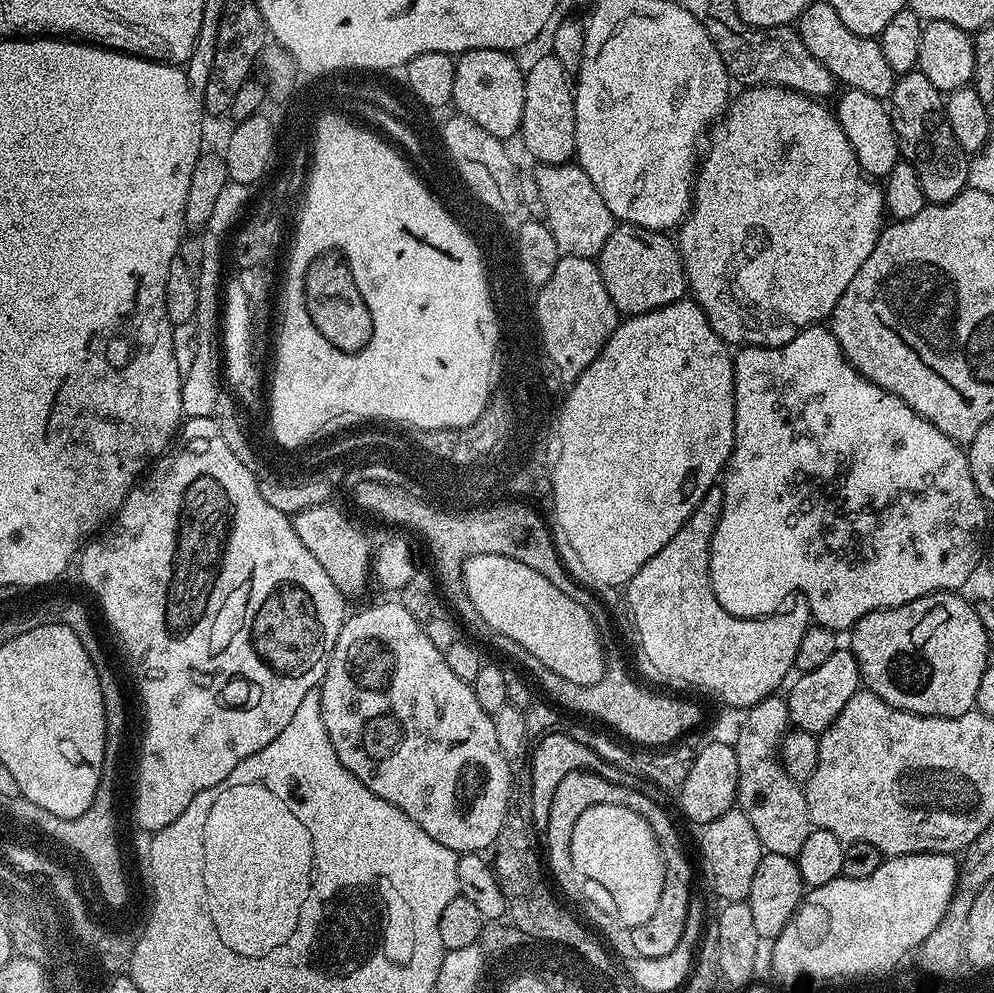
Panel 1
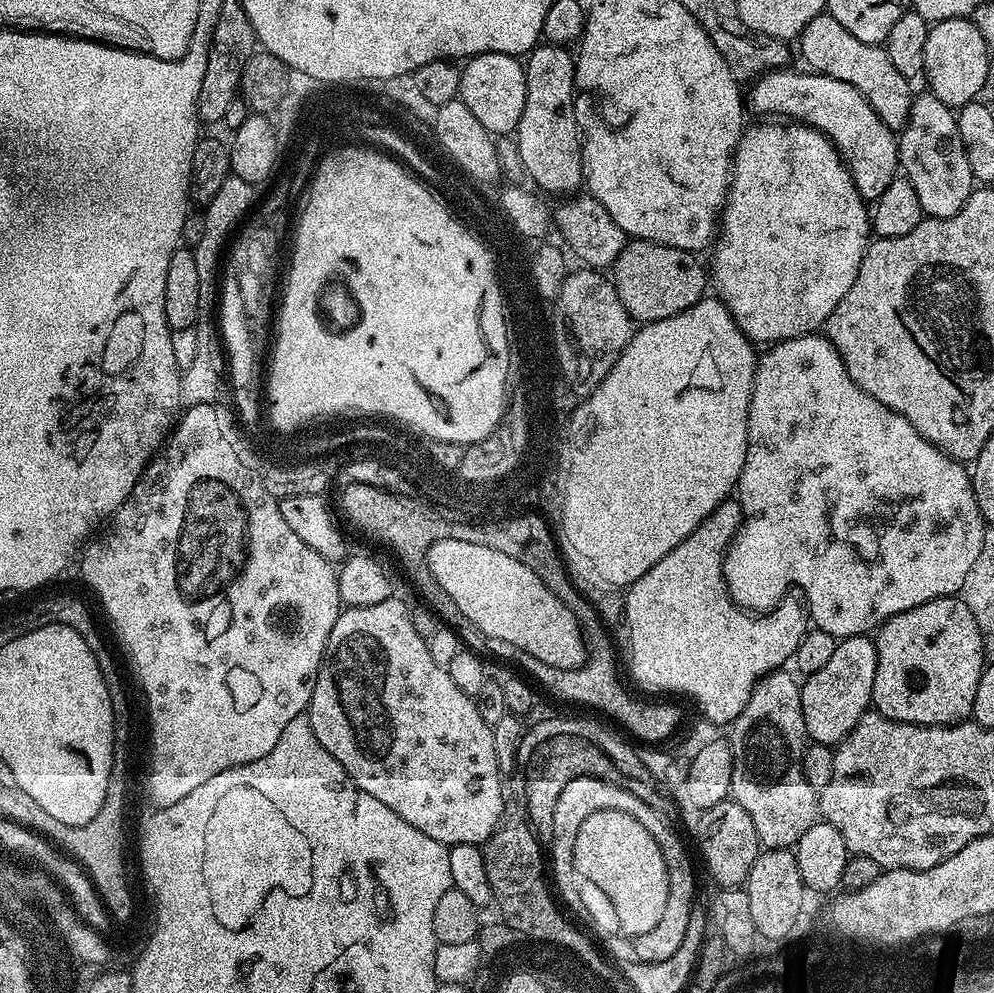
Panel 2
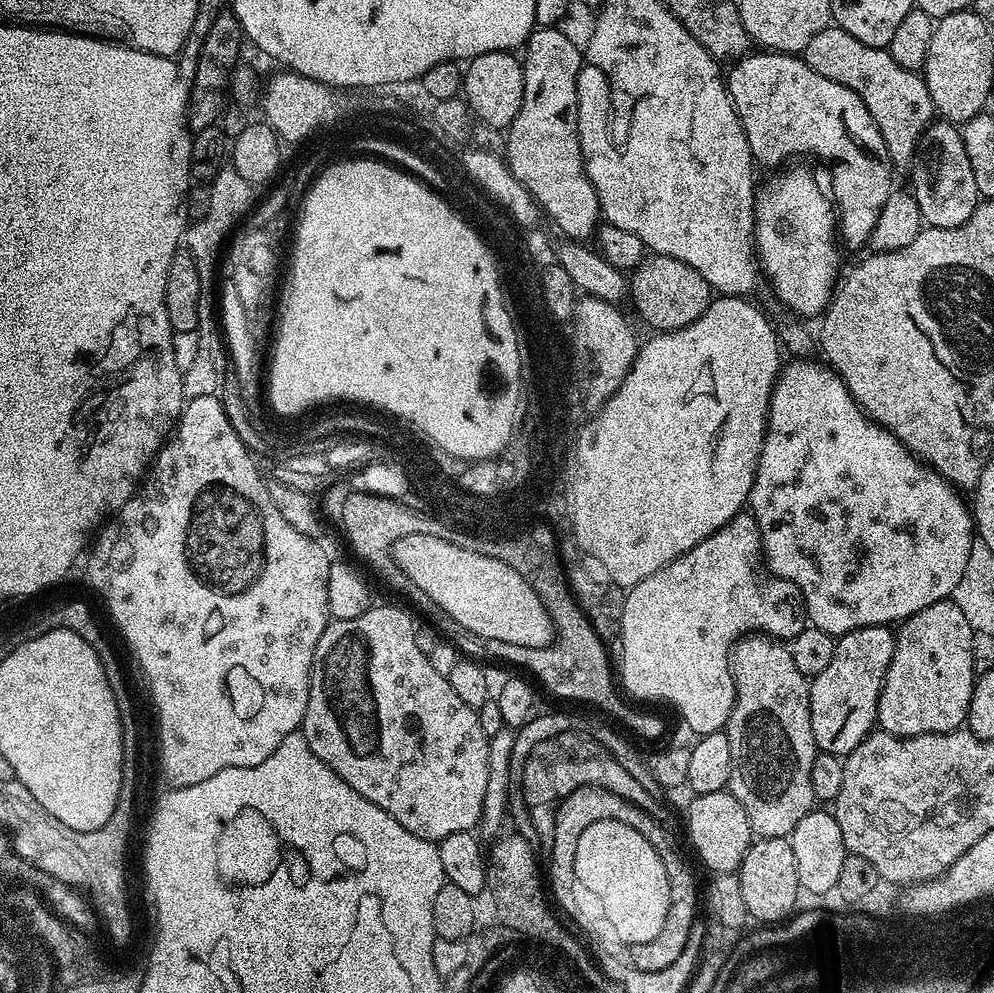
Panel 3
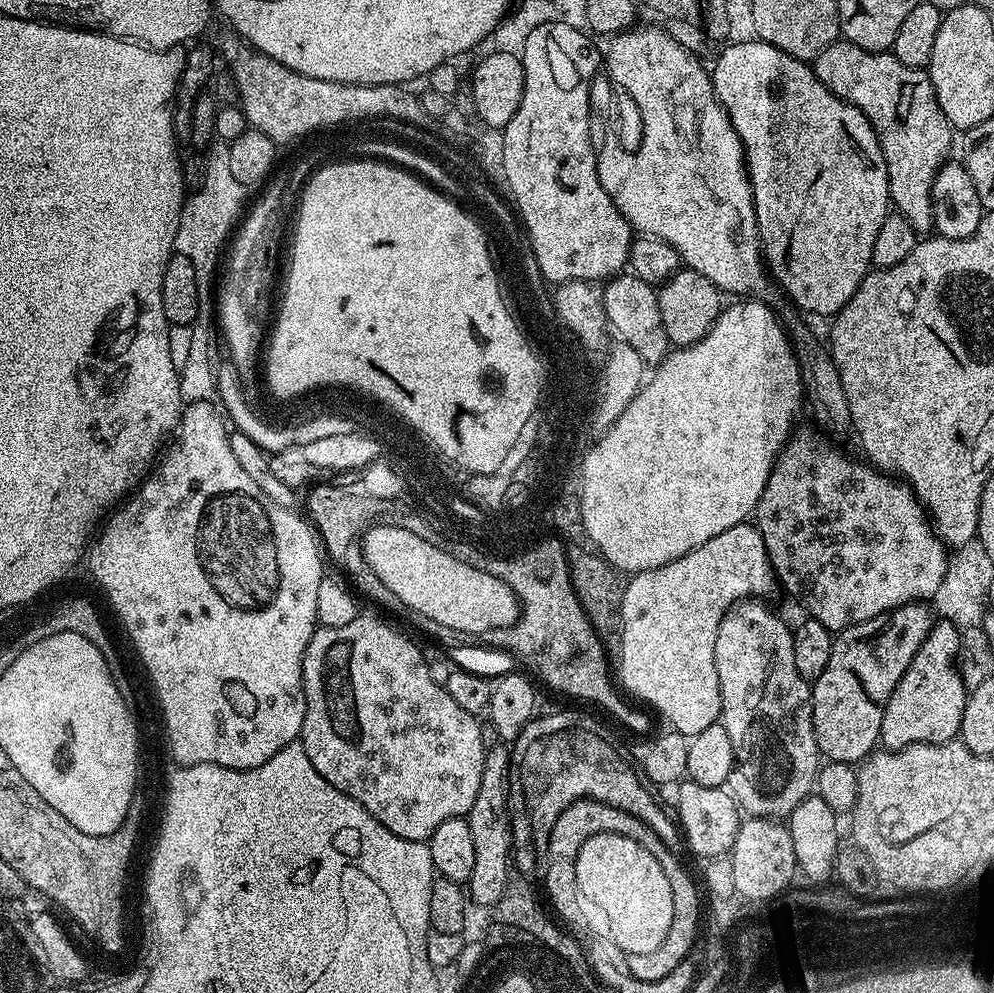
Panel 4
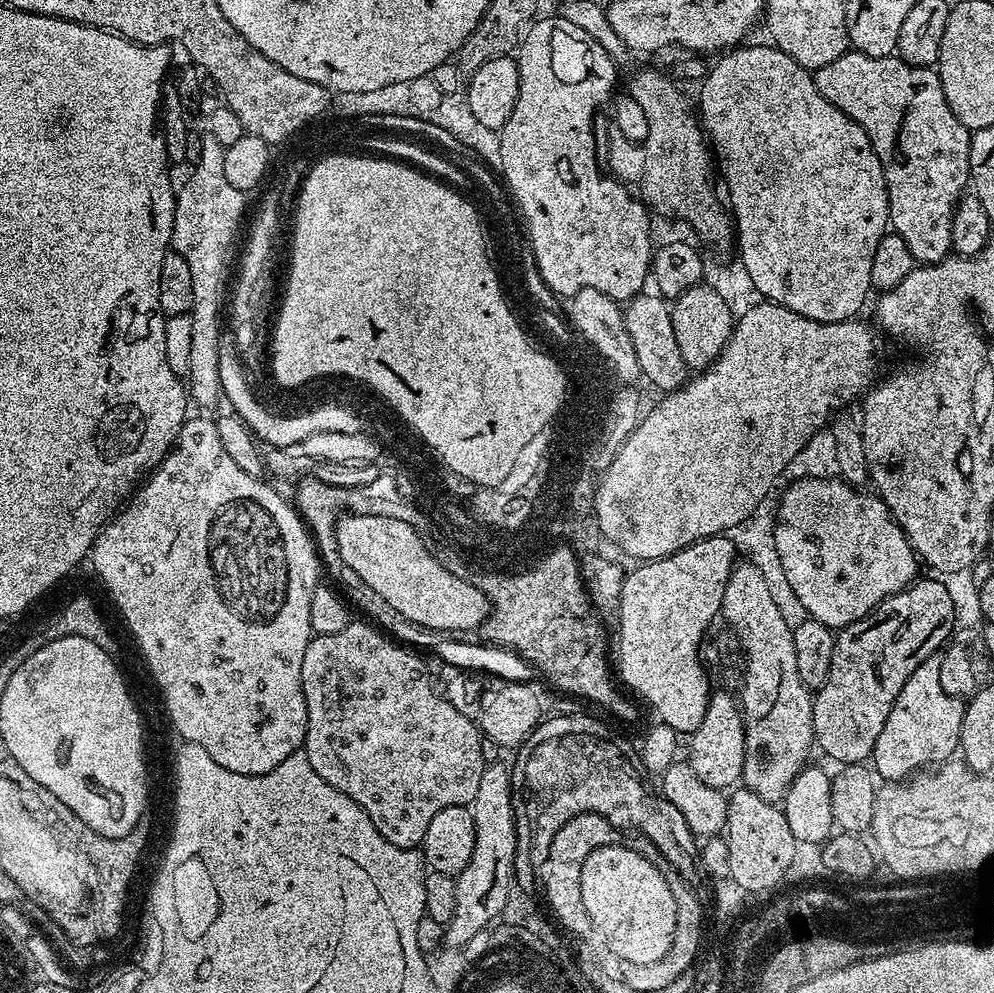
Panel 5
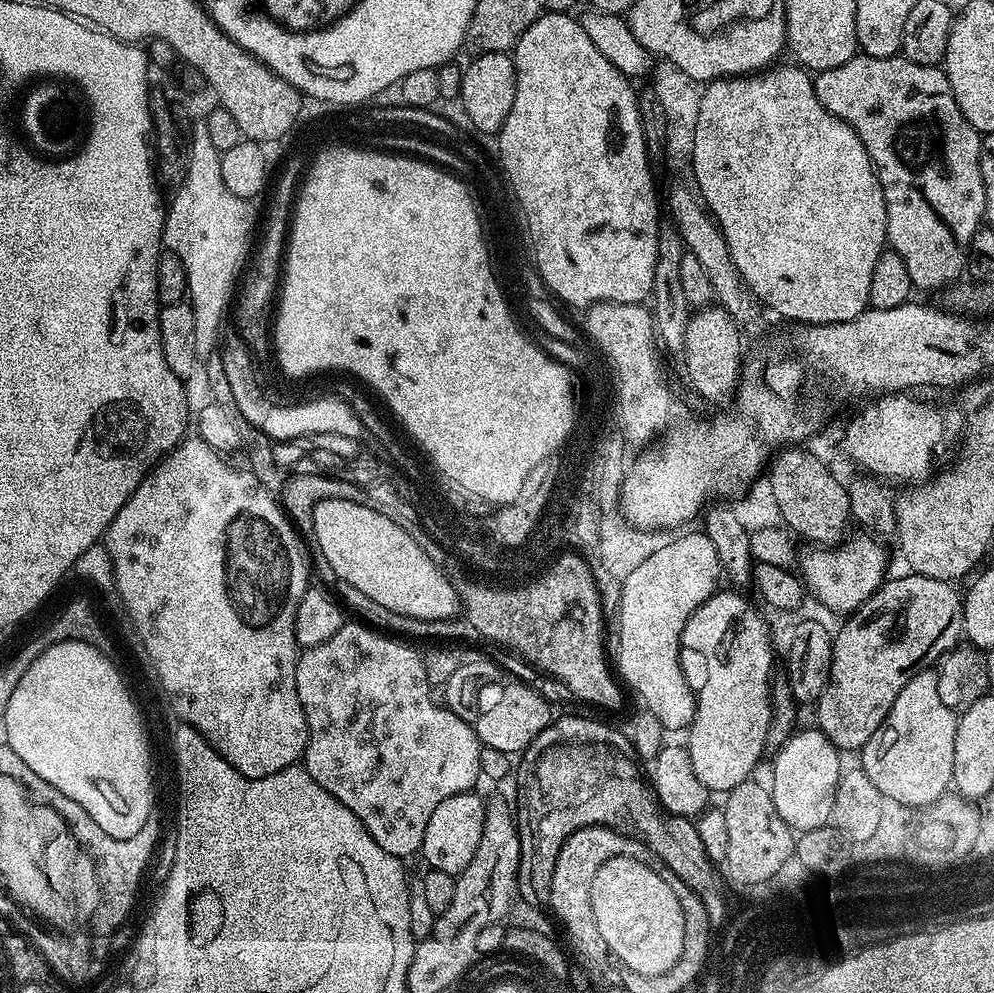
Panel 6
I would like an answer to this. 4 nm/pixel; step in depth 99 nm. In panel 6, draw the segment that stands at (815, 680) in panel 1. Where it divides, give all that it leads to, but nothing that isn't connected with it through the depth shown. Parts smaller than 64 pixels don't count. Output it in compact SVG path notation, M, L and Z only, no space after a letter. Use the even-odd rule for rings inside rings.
M907 575L897 580L885 579L875 594L845 619L848 621L841 626L840 633L835 633L830 678L826 682L826 690L822 690L814 705L814 724L841 753L859 753L866 742L870 742L870 734L874 734L874 730L882 726L886 714L890 714L890 706L894 706L894 698L898 698L902 686L906 686L914 674L933 667L961 643L964 630L964 601L961 593L956 593L952 589L955 587L947 580Z

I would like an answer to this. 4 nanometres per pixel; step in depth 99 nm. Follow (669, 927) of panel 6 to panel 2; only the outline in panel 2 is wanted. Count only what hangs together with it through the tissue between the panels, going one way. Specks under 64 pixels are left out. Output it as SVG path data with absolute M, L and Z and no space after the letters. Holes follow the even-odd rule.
M598 810L598 814L590 814L590 818L582 822L582 830L578 830L578 839L574 842L574 866L593 889L597 888L608 899L614 920L630 938L646 934L658 926L668 893L666 862L662 858L662 850L658 850L658 842L650 838L650 830L646 830L638 818L622 814L622 810Z

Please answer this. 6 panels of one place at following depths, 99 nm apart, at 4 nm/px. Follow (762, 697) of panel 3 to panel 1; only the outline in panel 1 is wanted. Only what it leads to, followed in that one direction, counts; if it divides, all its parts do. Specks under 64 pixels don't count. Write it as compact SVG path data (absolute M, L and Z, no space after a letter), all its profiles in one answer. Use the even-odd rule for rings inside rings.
M771 696L749 709L742 734L736 743L739 768L737 799L741 808L754 823L755 832L765 852L799 857L806 838L812 831L808 800L803 787L784 768L781 757L783 739L790 728L787 701Z

